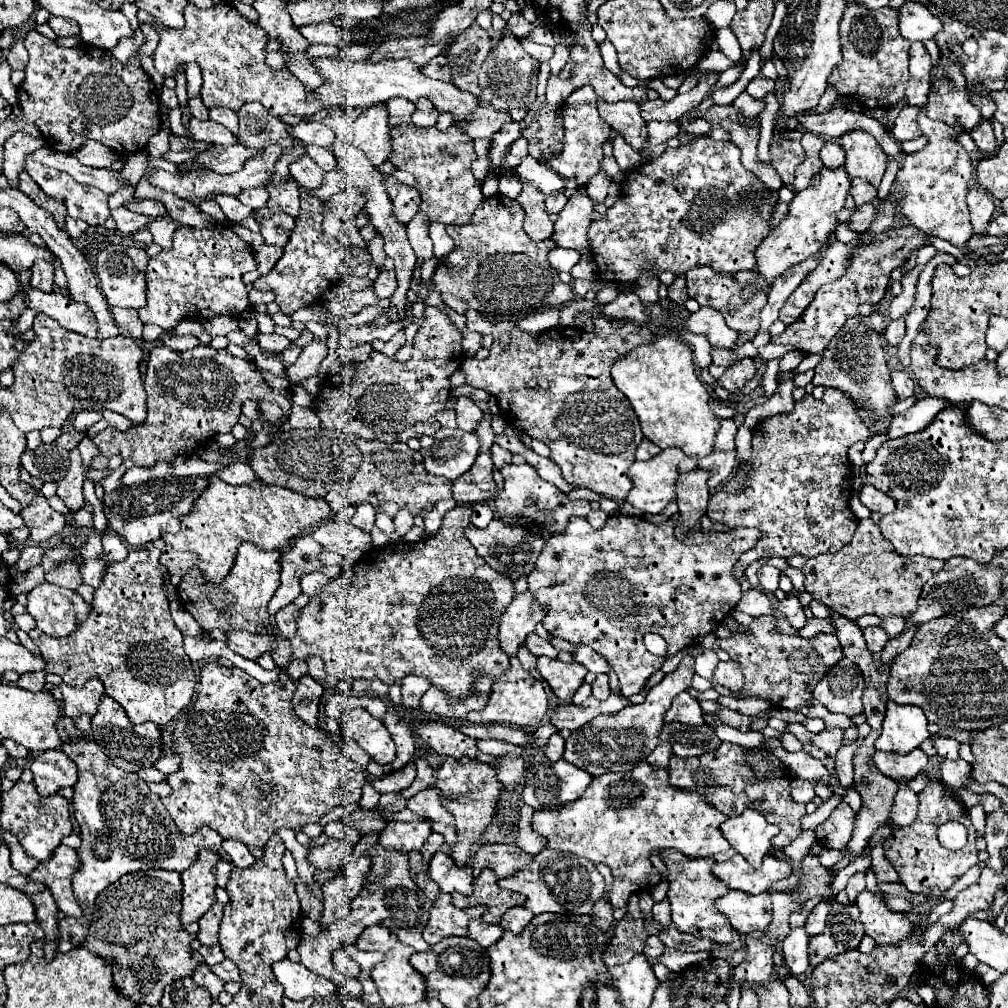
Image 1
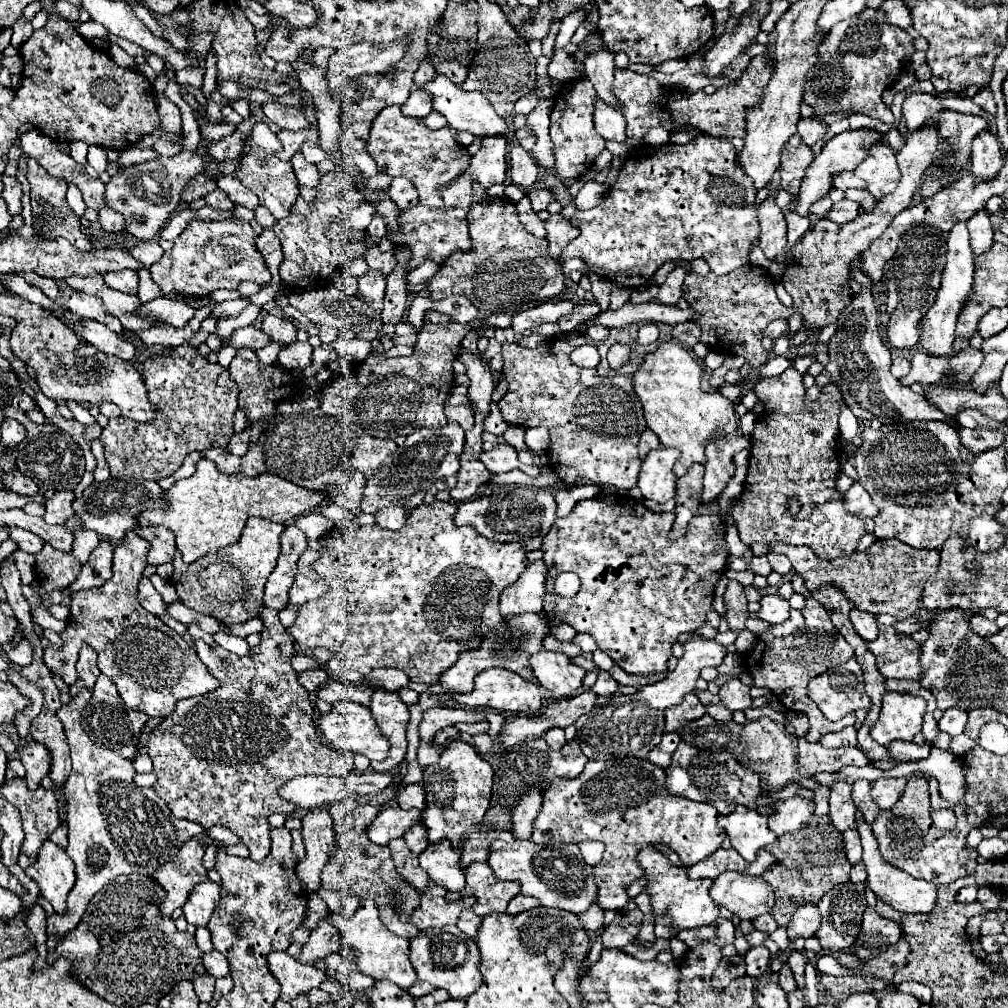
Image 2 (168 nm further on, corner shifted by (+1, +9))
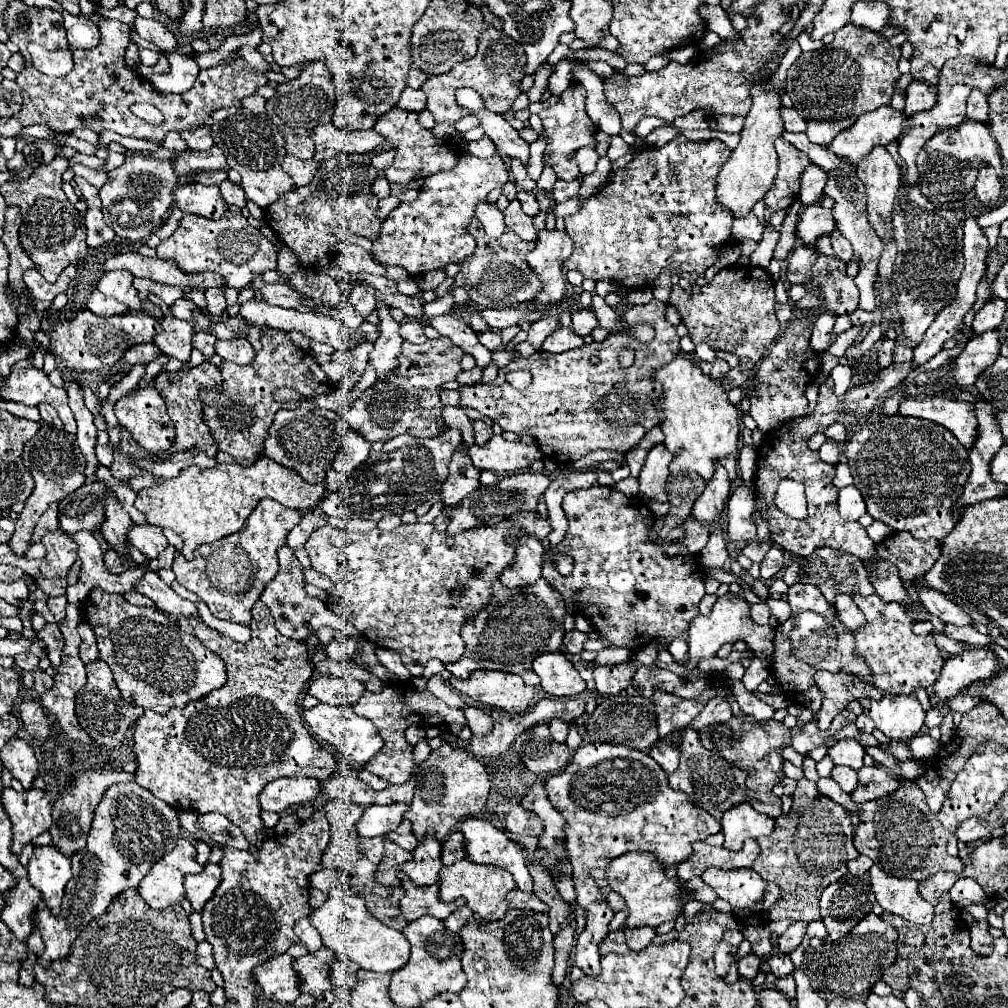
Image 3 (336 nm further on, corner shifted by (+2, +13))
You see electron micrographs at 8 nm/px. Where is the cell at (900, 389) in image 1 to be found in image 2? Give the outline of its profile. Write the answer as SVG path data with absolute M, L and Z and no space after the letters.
M895 358L893 366L891 366L891 374L895 378L903 378L907 372L911 370L911 362L907 358Z

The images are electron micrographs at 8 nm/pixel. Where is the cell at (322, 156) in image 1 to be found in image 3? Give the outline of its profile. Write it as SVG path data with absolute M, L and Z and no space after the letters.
M286 136L286 150L288 154L296 154L298 158L312 158L314 142L308 136Z

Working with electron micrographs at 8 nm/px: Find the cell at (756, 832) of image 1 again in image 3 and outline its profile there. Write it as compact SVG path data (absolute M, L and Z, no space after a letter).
M748 802L738 804L732 810L726 810L720 824L726 836L724 848L732 852L742 850L742 842L746 838L768 836L774 830L774 818L770 818L768 814L756 812Z

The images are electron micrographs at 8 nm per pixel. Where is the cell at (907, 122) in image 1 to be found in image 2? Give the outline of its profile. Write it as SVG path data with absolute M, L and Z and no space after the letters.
M913 92L903 102L903 116L907 120L909 130L917 130L917 126L923 126L929 120L935 120L939 112L943 110L955 110L955 112L967 112L985 116L985 112L971 100L971 98L937 98L933 94L925 92Z

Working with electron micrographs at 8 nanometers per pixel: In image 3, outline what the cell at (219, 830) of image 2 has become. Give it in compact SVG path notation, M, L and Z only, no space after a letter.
M216 812L200 814L198 822L212 836L212 840L216 844L238 848L238 850L248 850L248 842L244 838L242 830L236 824L232 824L228 818L224 818L222 814L216 814Z

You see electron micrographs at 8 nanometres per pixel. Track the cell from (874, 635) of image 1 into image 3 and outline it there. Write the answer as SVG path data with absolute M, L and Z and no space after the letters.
M840 594L838 598L836 598L836 614L838 614L838 618L842 620L842 624L846 626L846 628L850 628L850 630L860 630L860 626L864 626L864 614L862 614L862 610L854 604L854 600L852 600L852 596L848 596L848 594Z

